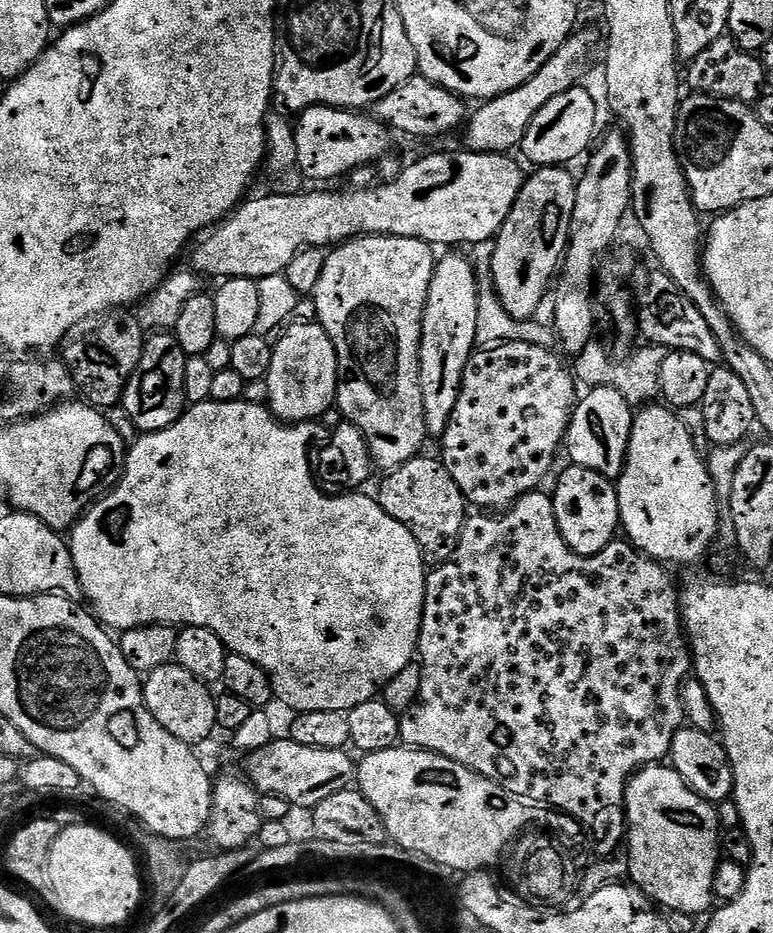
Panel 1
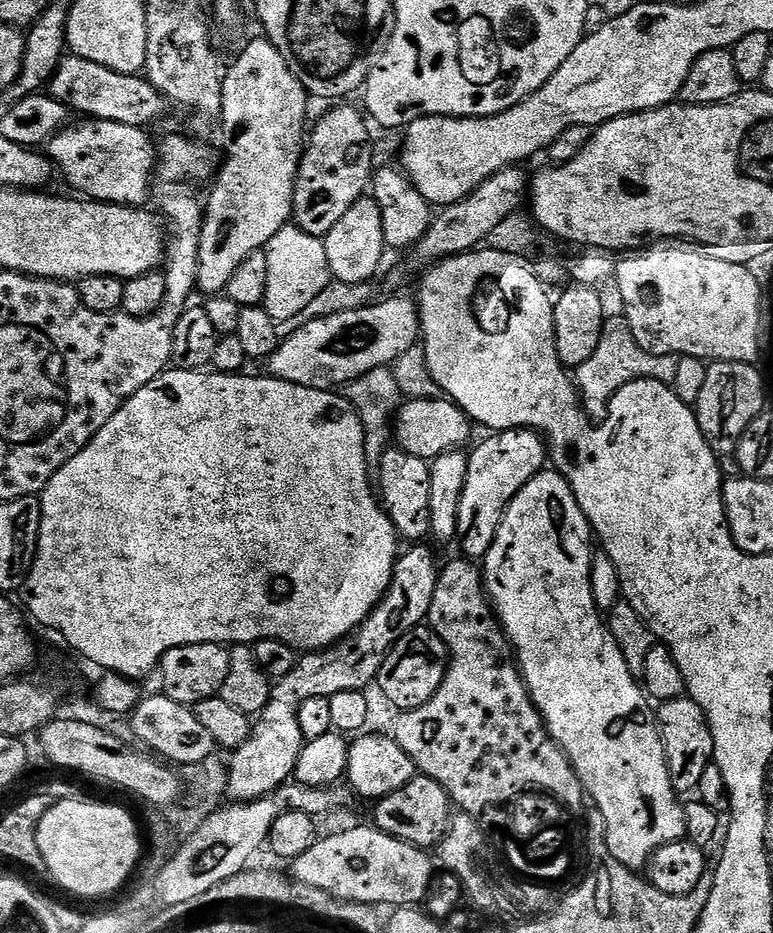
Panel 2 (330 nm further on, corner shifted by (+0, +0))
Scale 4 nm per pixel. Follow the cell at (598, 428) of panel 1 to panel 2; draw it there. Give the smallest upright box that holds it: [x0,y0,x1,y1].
[456,428,546,562]

